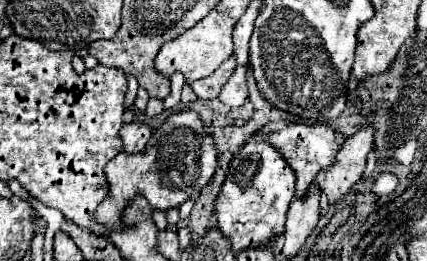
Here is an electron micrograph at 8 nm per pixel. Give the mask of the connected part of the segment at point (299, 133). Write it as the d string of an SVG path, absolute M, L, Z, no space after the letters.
M289 123L281 131L275 131L269 135L269 143L273 143L289 161L297 175L297 193L295 197L301 197L307 193L307 187L313 183L317 171L329 167L335 163L335 155L339 151L339 143L335 137L335 131L329 125L303 125L303 123Z

